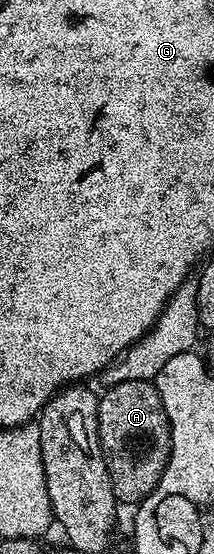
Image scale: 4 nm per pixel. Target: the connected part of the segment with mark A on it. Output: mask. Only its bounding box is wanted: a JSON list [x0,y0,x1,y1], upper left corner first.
[98,381,172,503]

